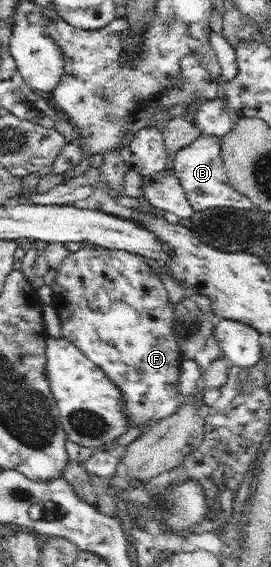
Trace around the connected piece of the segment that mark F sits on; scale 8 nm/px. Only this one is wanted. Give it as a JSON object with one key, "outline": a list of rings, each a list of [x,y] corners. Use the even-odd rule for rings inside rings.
{"outline":[[[83,247],[69,252],[55,272],[52,306],[56,309],[61,334],[72,342],[91,362],[101,367],[121,389],[123,413],[129,426],[143,424],[144,432],[158,420],[167,418],[184,401],[177,389],[183,360],[174,337],[174,306],[167,297],[159,275],[141,255],[124,250]]]}

